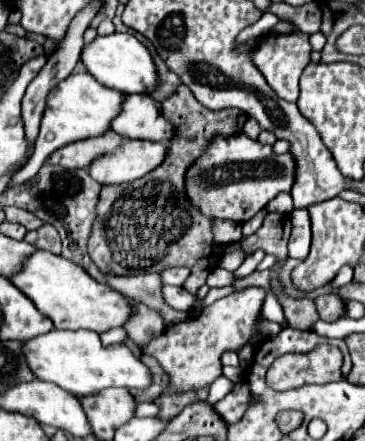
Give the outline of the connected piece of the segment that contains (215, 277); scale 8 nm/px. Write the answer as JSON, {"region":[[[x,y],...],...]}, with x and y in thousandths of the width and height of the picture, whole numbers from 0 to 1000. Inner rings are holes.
{"region":[[[592,605],[592,610],[575,619],[575,628],[570,628],[564,642],[570,642],[570,651],[614,651],[614,646],[636,646],[636,642],[647,642],[647,637],[652,637],[652,628],[647,628],[641,619]]]}

